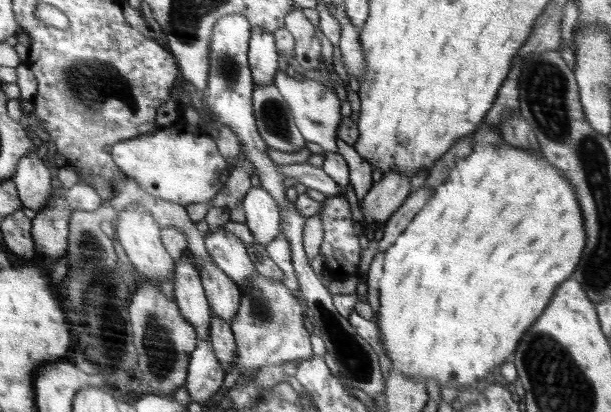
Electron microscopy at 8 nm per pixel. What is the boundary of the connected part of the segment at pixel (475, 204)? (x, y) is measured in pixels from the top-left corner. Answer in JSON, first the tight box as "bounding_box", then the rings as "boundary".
{"bounding_box":[375,143,587,389],"boundary":[[[501,143],[499,147],[495,145],[477,145],[473,151],[459,163],[455,163],[449,173],[449,179],[442,185],[434,189],[433,196],[421,209],[420,213],[409,223],[405,231],[397,237],[397,240],[385,251],[383,261],[383,271],[379,279],[379,312],[375,318],[380,322],[381,340],[385,347],[387,356],[391,358],[392,368],[401,370],[407,378],[435,378],[440,387],[449,385],[463,389],[465,385],[475,387],[479,379],[487,375],[493,367],[501,365],[505,359],[509,359],[525,333],[529,325],[533,325],[535,319],[542,315],[541,311],[547,308],[553,293],[557,287],[571,277],[571,273],[577,269],[577,263],[581,261],[583,247],[587,243],[585,235],[585,225],[583,225],[583,213],[575,195],[573,185],[561,177],[561,171],[557,171],[553,165],[543,155],[535,157],[525,151],[511,147],[507,143]]]}

